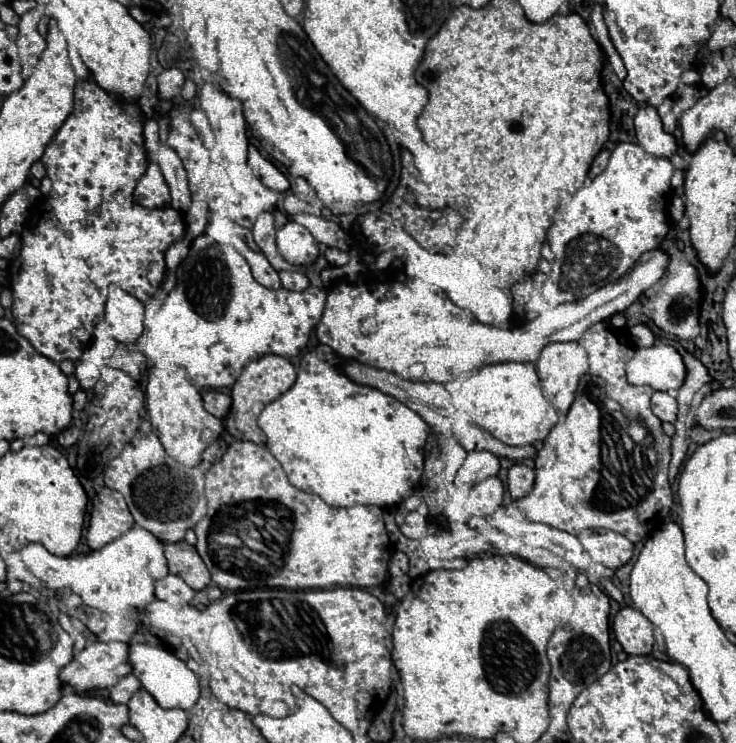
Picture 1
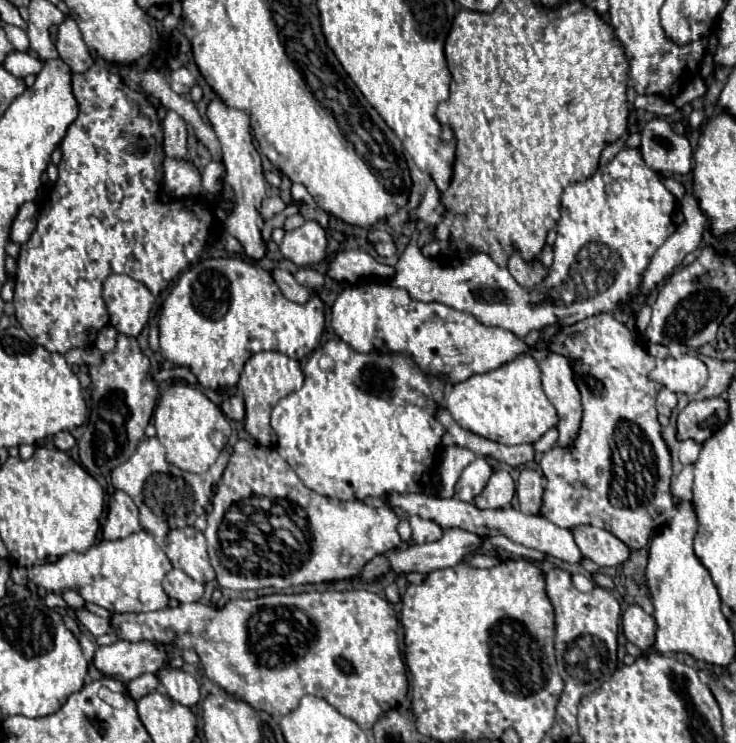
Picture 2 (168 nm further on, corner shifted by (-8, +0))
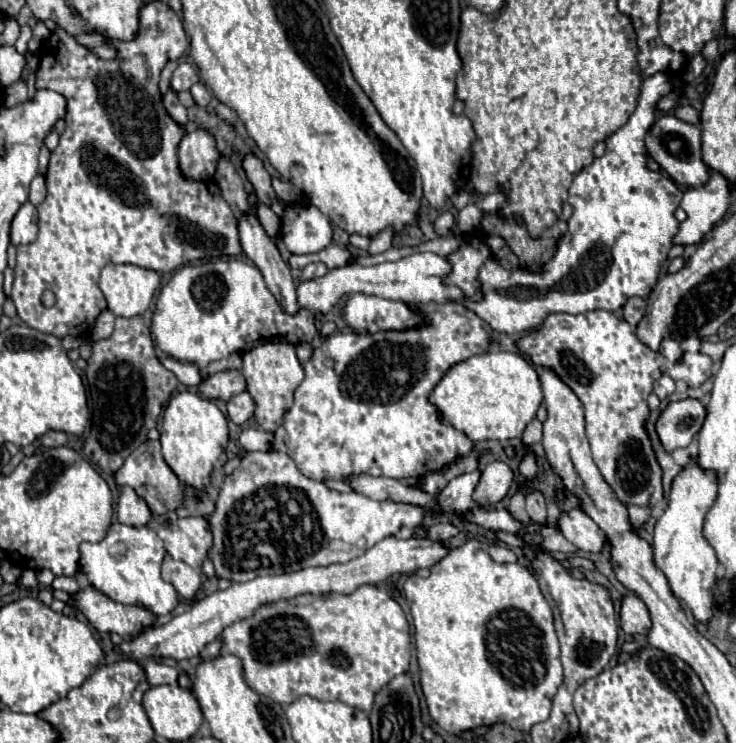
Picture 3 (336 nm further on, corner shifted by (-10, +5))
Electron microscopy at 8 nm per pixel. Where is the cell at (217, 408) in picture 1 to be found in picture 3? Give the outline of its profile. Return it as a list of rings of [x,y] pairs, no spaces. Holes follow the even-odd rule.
[[[242,391],[228,401],[228,415],[236,425],[244,425],[248,419],[252,419],[254,407],[254,399],[248,395],[248,391]]]

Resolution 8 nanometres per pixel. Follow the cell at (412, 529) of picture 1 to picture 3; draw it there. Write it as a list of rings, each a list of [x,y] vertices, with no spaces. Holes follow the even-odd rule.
[[[436,523],[428,529],[428,539],[432,541],[448,541],[454,535],[458,535],[458,529],[452,523]]]

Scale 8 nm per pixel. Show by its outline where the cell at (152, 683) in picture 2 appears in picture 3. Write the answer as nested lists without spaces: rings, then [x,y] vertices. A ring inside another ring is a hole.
[[[148,661],[144,663],[144,671],[146,671],[146,679],[150,685],[172,685],[172,683],[178,683],[178,675],[180,671],[176,667],[170,667],[170,665],[164,665],[160,661]]]

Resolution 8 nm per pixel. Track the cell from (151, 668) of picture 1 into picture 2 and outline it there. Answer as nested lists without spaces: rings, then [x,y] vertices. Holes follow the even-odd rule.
[[[162,668],[160,670],[160,682],[166,688],[166,696],[170,696],[170,700],[182,704],[182,706],[196,706],[200,702],[200,686],[196,682],[196,678],[180,668]]]

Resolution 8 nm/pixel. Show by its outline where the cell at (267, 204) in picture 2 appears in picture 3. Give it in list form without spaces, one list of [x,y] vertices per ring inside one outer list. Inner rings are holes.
[[[246,153],[246,155],[242,157],[242,169],[244,169],[248,181],[252,183],[258,201],[270,205],[272,199],[276,197],[276,193],[274,193],[274,189],[272,189],[272,185],[270,185],[270,175],[268,175],[268,171],[264,169],[262,159],[258,159],[258,157],[252,155],[252,153]]]

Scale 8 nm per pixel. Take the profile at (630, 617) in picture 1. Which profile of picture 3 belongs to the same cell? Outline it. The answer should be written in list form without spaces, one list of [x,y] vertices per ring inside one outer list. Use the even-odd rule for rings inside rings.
[[[626,595],[620,607],[620,627],[630,633],[646,635],[650,631],[650,615],[644,601],[636,595]]]

